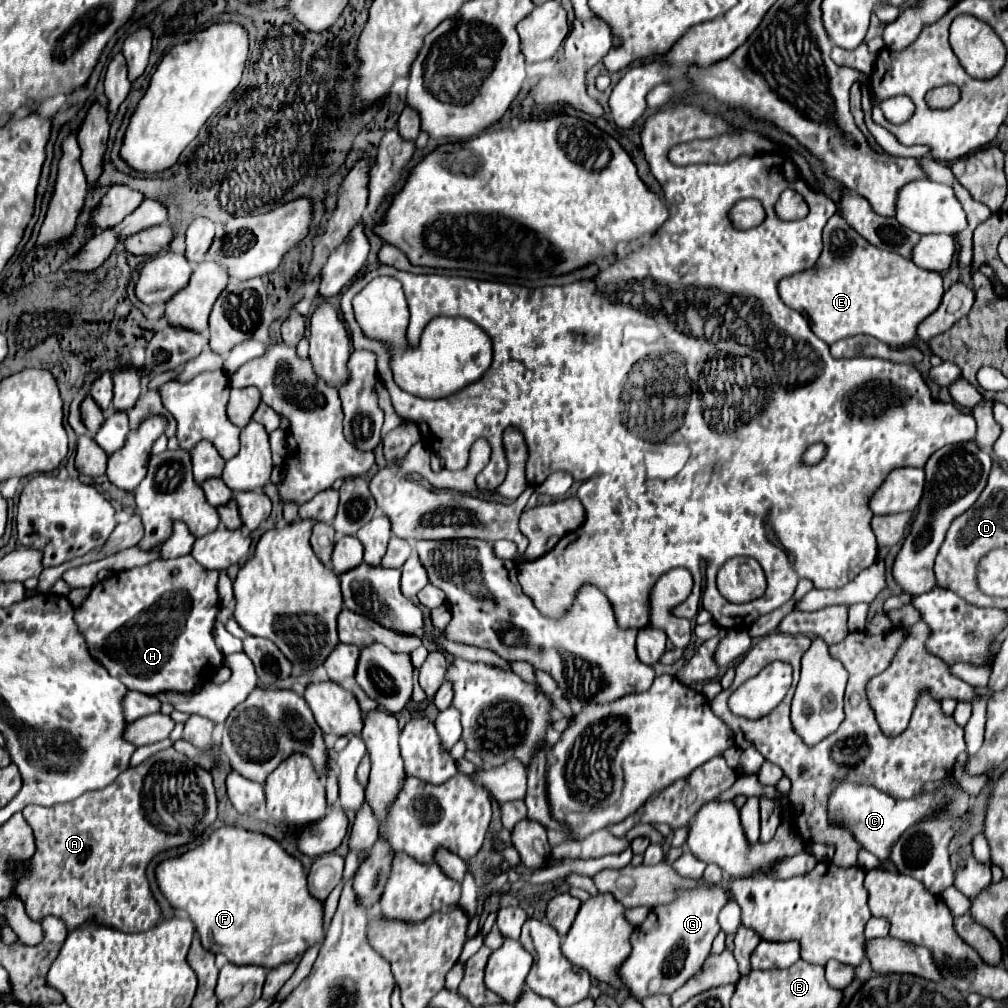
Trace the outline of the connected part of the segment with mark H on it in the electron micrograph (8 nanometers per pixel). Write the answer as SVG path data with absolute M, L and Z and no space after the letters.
M192 555L158 559L98 581L82 609L74 611L74 619L92 655L128 689L146 695L162 691L188 693L224 665L224 655L212 635L220 611L216 583L218 571L200 567Z

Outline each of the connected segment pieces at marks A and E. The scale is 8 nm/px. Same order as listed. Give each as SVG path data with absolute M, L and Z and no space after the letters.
M174 749L160 751L140 763L120 773L114 783L96 793L84 793L76 801L64 805L42 807L28 805L22 809L24 819L34 831L36 853L18 869L18 885L14 895L26 907L30 919L40 921L46 915L62 917L68 931L82 925L88 919L96 919L102 925L120 929L124 933L148 931L160 921L160 907L150 893L146 881L148 861L164 849L184 845L198 837L216 819L216 793L212 785L212 775L186 759Z
M836 213L824 227L824 251L812 269L784 277L778 283L778 295L784 305L802 313L810 321L810 329L822 341L832 345L838 339L854 335L872 335L890 347L902 347L916 337L916 325L936 311L942 299L942 277L936 271L916 267L910 259L888 253L870 245Z

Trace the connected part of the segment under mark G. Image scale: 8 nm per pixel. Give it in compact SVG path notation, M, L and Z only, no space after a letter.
M704 885L704 889L684 889L684 893L676 893L672 905L650 909L644 923L632 931L632 953L628 961L620 965L620 979L632 997L642 1001L644 997L670 995L702 967L720 931L716 917L726 899L728 895L720 887Z

